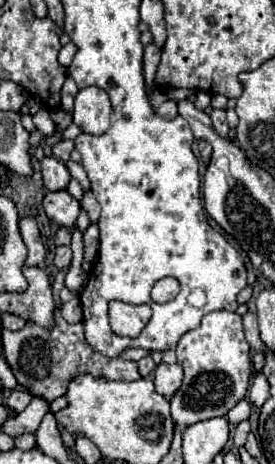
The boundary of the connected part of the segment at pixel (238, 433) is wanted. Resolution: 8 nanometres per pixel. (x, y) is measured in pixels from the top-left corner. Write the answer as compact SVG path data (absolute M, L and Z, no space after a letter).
M249 420L239 422L237 428L235 428L235 436L233 436L235 446L243 446L243 444L245 444L245 438L249 436L249 432L251 432L251 424L249 424Z

